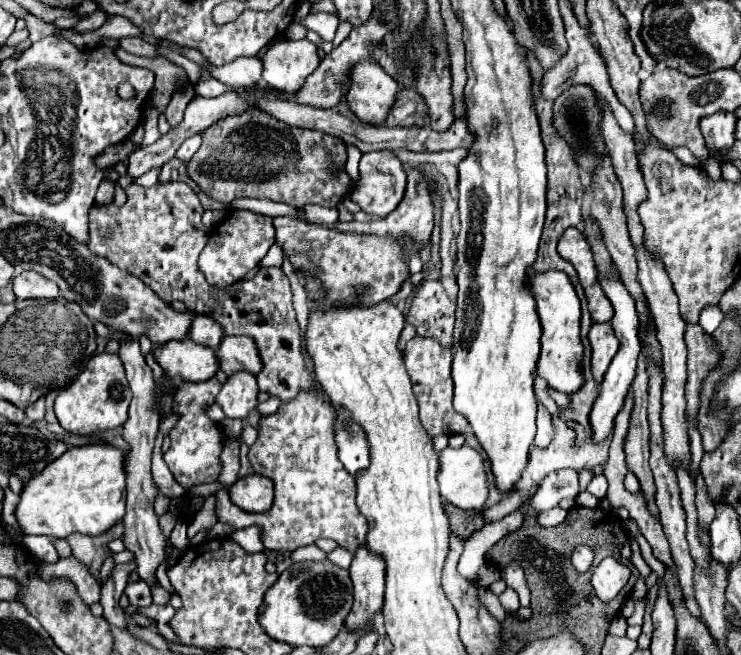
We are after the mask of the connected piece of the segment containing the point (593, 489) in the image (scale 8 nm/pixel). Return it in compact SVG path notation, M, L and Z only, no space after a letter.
M601 474L601 476L595 476L593 480L591 480L591 484L587 486L587 492L591 492L595 498L605 498L605 494L607 494L607 480L605 480L605 476Z

